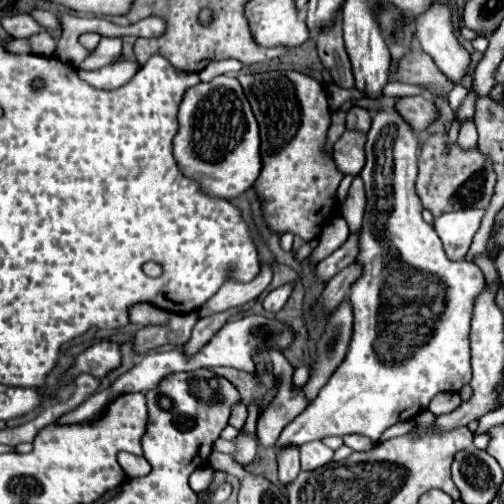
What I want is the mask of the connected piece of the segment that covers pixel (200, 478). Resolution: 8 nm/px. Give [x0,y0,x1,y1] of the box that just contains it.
[190,468,212,492]

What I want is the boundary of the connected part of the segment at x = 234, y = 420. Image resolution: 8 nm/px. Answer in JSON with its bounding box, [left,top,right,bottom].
[230,402,248,428]

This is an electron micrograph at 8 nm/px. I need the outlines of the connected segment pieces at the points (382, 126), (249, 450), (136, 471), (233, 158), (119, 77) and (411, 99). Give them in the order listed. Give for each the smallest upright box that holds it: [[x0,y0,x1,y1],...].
[[276,110,484,448],[232,430,256,466],[118,452,150,478],[172,76,260,200],[78,60,138,90],[394,96,436,132]]

